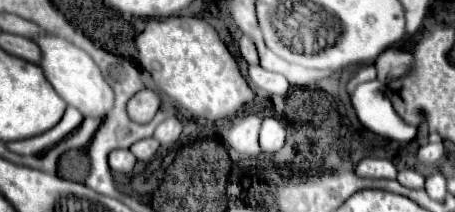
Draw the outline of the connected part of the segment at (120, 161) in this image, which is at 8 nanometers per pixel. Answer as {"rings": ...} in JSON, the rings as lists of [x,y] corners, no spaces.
{"rings":[[[115,149],[109,153],[109,167],[119,173],[131,173],[135,161],[137,159],[129,149]]]}

